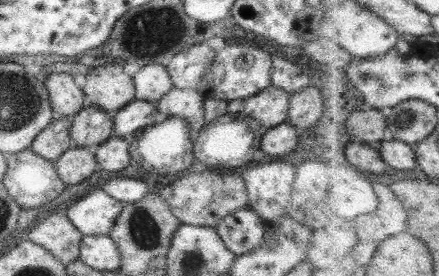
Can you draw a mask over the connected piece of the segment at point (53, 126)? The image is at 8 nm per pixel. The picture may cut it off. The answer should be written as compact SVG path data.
M55 115L48 126L34 137L29 146L30 150L44 160L50 162L56 160L65 150L73 146L69 137L70 123L70 118Z

